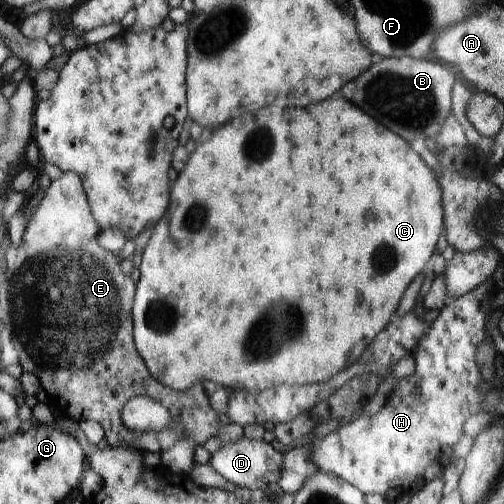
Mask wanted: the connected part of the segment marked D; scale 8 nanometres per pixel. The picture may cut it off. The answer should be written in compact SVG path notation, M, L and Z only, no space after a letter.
M242 436L236 441L220 446L216 452L211 454L208 464L219 476L222 476L224 481L234 487L272 492L279 478L282 456L283 454L277 452L271 444L265 441Z

